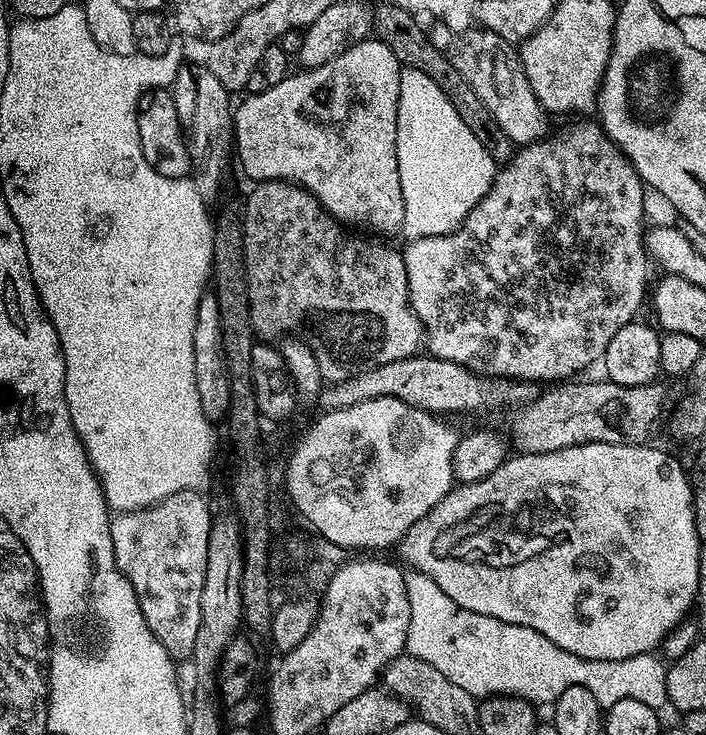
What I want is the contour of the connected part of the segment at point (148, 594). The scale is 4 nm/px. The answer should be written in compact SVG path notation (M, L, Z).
M182 490L148 508L113 515L110 526L116 569L127 578L130 586L134 586L136 601L142 610L142 618L146 618L146 626L160 639L162 646L166 646L173 658L191 657L194 642L198 642L198 630L202 626L202 586L206 586L206 554L210 546L214 513L200 496L203 495L199 491Z

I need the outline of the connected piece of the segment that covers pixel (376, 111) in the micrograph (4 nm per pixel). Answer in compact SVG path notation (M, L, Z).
M369 38L350 46L342 54L330 58L317 68L300 70L300 73L290 74L278 86L270 86L265 92L253 92L245 95L245 100L234 108L234 152L240 156L240 164L252 182L261 180L287 180L290 184L298 184L329 212L334 219L345 225L357 224L360 228L369 228L372 232L397 232L404 227L406 206L402 198L402 182L398 174L398 154L396 153L396 135L398 134L398 82L402 65L392 53L390 44L385 44L377 38Z

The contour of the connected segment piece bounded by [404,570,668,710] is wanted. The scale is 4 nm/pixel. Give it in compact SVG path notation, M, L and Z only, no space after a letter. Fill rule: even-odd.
M405 571L406 598L410 598L410 630L406 634L407 655L422 658L439 670L450 682L462 686L466 694L477 698L489 696L521 696L533 706L540 704L555 705L556 700L570 686L586 686L594 698L598 698L601 709L607 710L614 702L622 702L622 698L635 698L644 705L660 710L668 704L666 694L665 661L656 654L638 654L634 658L621 660L587 660L578 658L578 654L570 654L570 650L562 650L546 638L546 634L538 634L538 630L530 630L530 626L518 626L514 622L502 622L498 618L490 618L490 614L474 614L474 610L462 610L454 598L442 594L442 586L421 572Z

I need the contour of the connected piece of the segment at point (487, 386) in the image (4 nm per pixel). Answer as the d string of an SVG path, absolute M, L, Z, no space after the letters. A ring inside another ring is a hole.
M417 354L410 358L402 358L398 362L386 362L349 380L338 380L321 387L318 404L319 407L322 406L324 412L333 412L346 410L346 406L358 406L358 402L370 402L370 398L398 398L398 402L406 402L406 406L414 406L418 410L426 410L433 414L448 414L444 412L492 412L495 408L516 410L536 399L537 395L537 385L527 380L497 382L493 377L479 376L461 364L439 360L436 356Z

